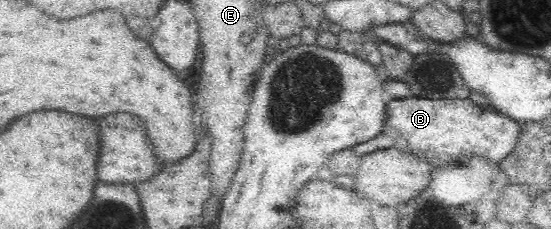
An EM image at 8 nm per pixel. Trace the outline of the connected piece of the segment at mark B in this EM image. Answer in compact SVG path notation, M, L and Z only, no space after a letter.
M408 96L387 102L383 131L376 138L351 149L363 156L377 150L397 148L421 157L435 169L470 156L499 165L515 147L519 134L519 122L489 107L480 108L469 98L432 100Z

